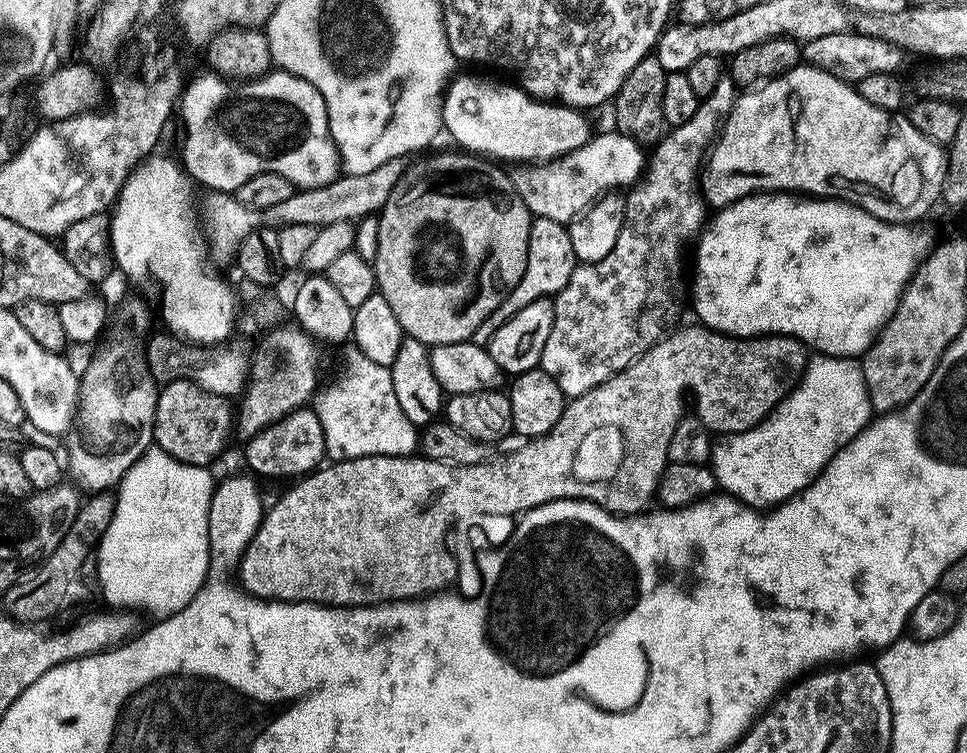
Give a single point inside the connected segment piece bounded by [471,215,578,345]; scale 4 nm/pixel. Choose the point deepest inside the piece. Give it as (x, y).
(551, 259)

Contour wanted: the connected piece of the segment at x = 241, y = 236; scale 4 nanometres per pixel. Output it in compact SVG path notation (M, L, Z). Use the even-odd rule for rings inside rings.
M403 159L391 160L384 162L382 166L378 166L378 170L371 171L370 174L350 176L341 175L339 178L331 180L329 184L323 184L321 188L306 188L303 190L293 191L290 198L286 198L286 202L282 202L279 206L270 206L270 210L255 212L246 206L242 206L237 202L235 195L232 194L216 194L211 198L208 204L208 212L212 215L212 236L216 239L216 252L224 260L231 261L235 257L240 244L246 238L246 234L256 231L257 228L275 228L279 229L286 224L305 224L306 226L314 226L317 230L330 226L330 222L346 222L361 220L364 216L374 216L383 208L384 203L390 198L392 187L400 181L400 175L404 173L406 167Z

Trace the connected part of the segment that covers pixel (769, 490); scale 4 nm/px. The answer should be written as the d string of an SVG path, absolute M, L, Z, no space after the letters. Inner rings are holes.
M816 354L808 361L808 367L804 370L804 377L801 378L799 384L788 393L787 396L781 399L777 404L776 409L763 420L758 426L754 426L750 430L745 432L734 432L723 437L724 440L715 445L712 449L712 459L710 461L711 467L716 474L717 485L727 495L737 499L742 504L747 504L757 510L768 510L773 506L784 503L785 500L790 500L792 497L797 496L803 488L807 488L817 476L823 472L824 467L832 461L833 456L836 455L838 449L844 447L844 445L851 442L857 434L859 434L866 425L873 419L874 409L870 398L868 397L868 391L866 390L866 382L864 381L864 369L855 359L846 356L826 356L823 354Z

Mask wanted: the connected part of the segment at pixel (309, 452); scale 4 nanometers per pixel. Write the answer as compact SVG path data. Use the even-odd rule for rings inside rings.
M304 406L297 407L289 416L282 417L269 428L264 428L253 440L247 441L245 448L248 449L245 450L244 456L248 459L249 466L253 468L251 471L257 477L294 476L292 478L296 478L301 474L311 473L326 456L322 422L311 407L304 408Z

